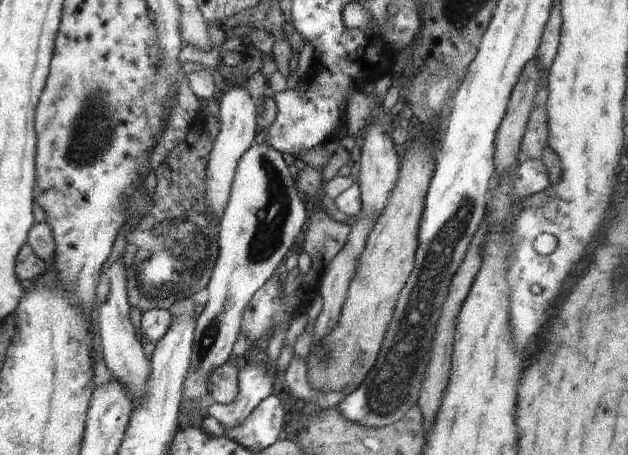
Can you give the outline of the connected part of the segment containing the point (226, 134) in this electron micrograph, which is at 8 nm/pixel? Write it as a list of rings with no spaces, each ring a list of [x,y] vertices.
[[[241,85],[234,86],[230,91],[224,92],[219,101],[219,106],[220,132],[216,137],[216,143],[213,144],[206,164],[206,175],[208,175],[208,179],[206,179],[206,187],[208,187],[206,197],[208,197],[210,215],[212,215],[214,223],[218,223],[224,215],[240,157],[255,143],[254,137],[258,131],[257,121],[259,118],[255,101],[247,91],[244,91]]]

